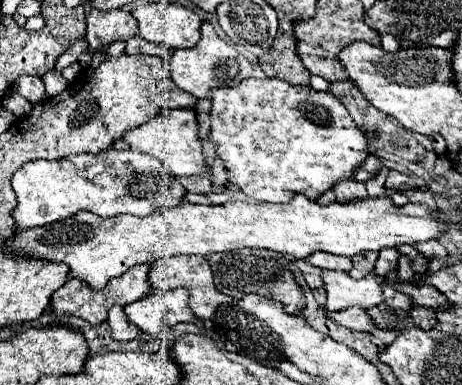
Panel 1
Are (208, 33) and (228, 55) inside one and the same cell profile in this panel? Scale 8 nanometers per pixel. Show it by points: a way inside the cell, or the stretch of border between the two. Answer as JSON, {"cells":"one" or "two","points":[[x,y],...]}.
{"cells":"one","points":[[212,48]]}

